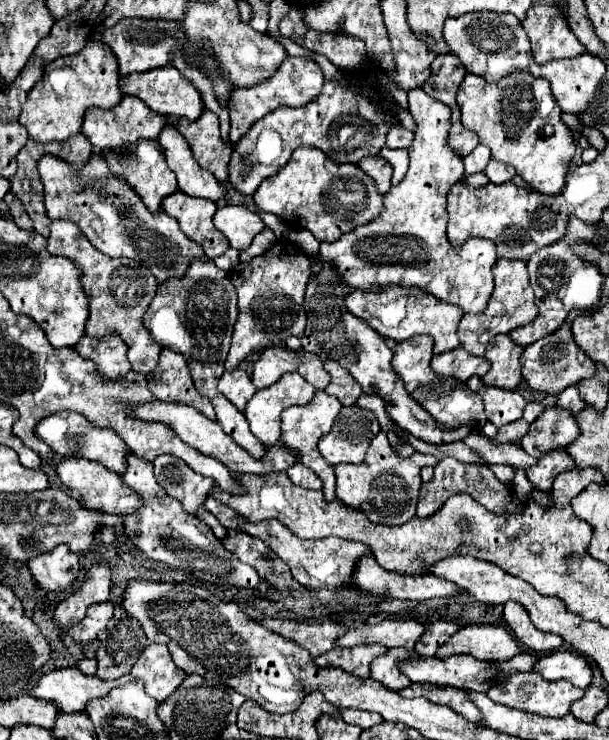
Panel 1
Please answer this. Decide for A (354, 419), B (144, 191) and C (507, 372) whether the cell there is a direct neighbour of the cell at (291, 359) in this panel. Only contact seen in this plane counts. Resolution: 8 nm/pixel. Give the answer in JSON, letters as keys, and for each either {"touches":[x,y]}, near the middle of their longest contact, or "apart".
{"A":"apart","B":"apart","C":"apart"}

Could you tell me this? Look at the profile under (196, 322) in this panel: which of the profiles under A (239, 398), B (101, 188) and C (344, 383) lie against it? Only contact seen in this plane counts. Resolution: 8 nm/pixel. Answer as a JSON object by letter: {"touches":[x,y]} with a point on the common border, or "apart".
{"A":{"touches":[225,395]},"B":{"touches":[184,273]},"C":"apart"}

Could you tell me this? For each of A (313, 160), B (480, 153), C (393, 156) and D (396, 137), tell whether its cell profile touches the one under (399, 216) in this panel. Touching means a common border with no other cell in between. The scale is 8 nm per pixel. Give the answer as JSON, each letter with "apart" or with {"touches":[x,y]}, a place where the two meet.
{"A":{"touches":[358,226]},"B":{"touches":[463,166]},"C":{"touches":[407,168]},"D":{"touches":[412,140]}}

